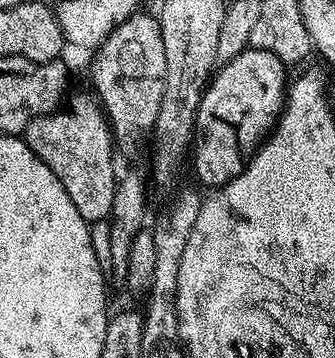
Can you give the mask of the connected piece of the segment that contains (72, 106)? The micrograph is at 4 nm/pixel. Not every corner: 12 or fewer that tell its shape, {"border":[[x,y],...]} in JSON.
{"border":[[92,95],[25,127],[84,220],[109,220],[113,133]]}

